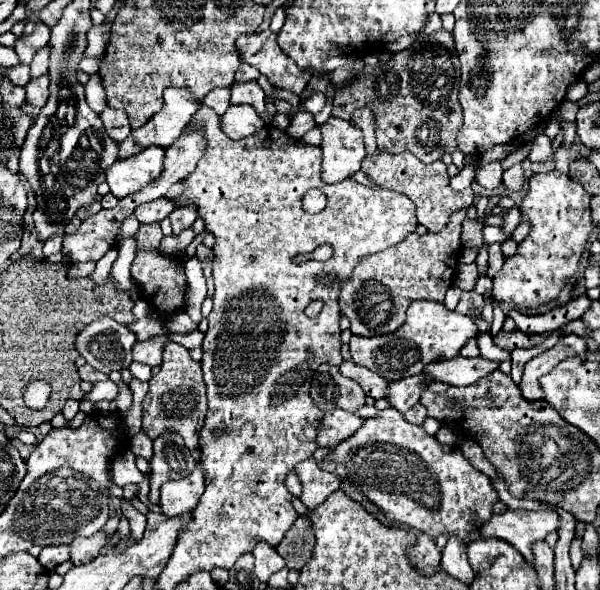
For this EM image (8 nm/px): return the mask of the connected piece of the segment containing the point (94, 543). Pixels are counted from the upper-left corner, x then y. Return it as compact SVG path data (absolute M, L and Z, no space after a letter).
M110 516L110 520L106 522L104 530L100 530L100 534L94 534L92 538L76 538L70 548L72 548L72 564L86 564L90 560L94 560L100 550L106 546L108 536L112 536L118 528L118 516Z

